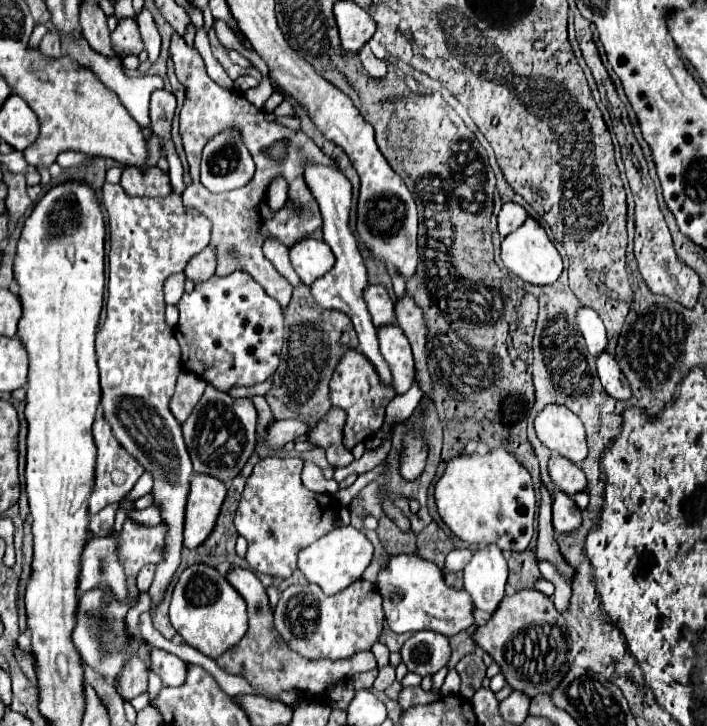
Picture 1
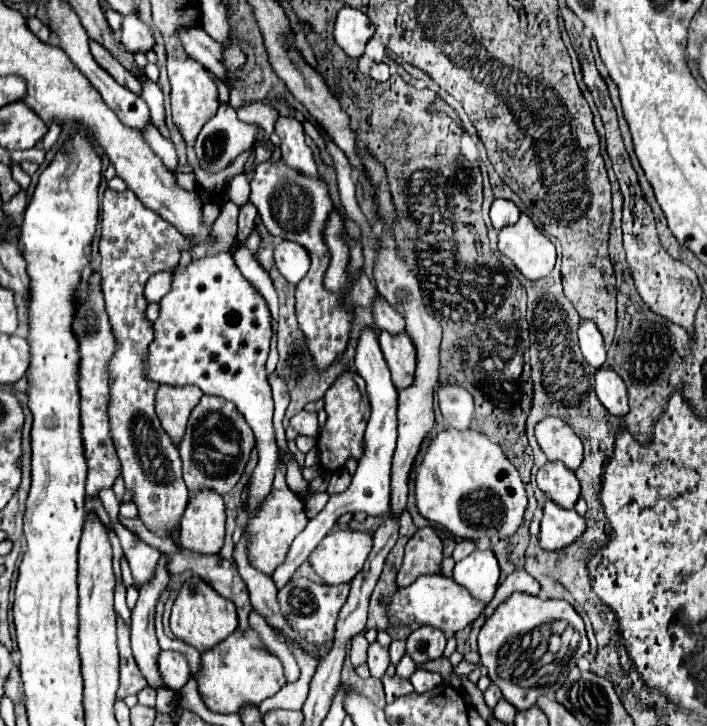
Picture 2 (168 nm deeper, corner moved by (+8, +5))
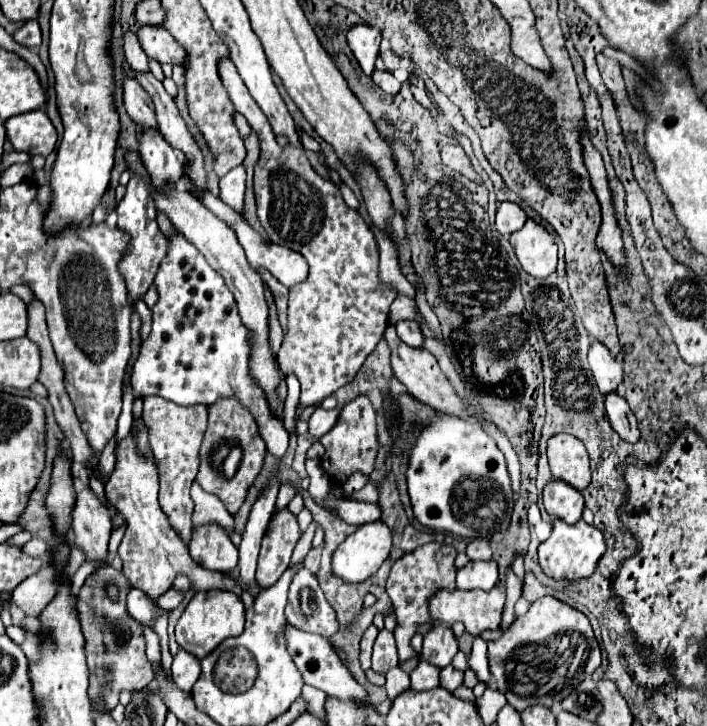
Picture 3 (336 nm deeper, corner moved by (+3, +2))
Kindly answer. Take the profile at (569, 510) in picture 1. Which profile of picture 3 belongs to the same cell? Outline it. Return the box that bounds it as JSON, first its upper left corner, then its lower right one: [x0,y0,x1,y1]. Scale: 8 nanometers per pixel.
[539,519,605,579]

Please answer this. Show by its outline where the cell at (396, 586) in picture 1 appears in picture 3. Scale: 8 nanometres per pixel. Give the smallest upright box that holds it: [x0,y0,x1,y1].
[429,587,505,635]

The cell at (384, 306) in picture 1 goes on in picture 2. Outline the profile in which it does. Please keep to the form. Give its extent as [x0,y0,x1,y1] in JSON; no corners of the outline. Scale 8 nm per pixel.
[374,296,406,334]

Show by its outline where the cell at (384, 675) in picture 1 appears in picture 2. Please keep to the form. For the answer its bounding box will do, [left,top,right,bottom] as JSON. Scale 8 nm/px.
[368,642,390,678]

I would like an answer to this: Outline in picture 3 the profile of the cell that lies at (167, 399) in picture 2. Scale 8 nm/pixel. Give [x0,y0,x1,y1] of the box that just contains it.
[143,397,207,543]

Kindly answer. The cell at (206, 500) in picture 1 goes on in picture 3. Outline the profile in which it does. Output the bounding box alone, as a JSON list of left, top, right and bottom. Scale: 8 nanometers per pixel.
[189,523,237,571]

